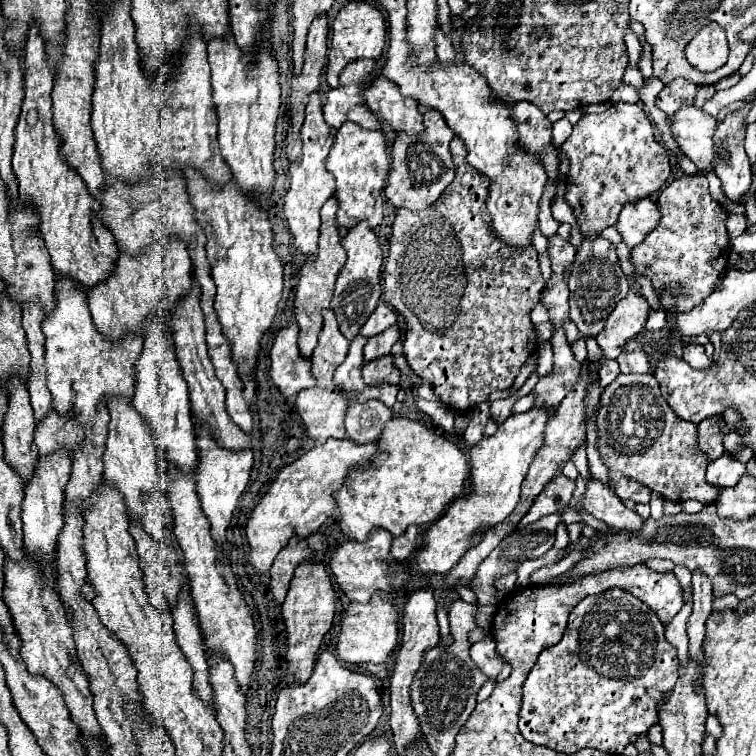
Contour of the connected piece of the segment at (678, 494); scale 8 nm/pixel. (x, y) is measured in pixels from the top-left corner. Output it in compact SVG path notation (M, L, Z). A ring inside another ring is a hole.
M619 374L601 392L601 408L595 424L595 446L609 470L641 482L665 500L685 502L693 498L703 504L715 502L719 488L705 480L709 458L697 446L697 424L673 414L653 374Z

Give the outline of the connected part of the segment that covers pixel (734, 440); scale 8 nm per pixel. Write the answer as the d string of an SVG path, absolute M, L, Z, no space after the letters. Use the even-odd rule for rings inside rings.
M730 432L725 435L723 439L724 448L728 451L740 451L744 445L742 444L742 436L735 432Z

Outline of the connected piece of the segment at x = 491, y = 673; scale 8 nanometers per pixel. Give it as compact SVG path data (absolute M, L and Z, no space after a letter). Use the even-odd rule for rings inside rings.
M493 636L483 638L481 642L475 642L471 646L471 658L477 664L477 668L489 676L489 680L495 680L501 672L501 660L495 656L495 640Z

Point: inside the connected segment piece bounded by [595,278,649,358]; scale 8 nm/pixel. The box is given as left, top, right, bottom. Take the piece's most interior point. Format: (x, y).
(628, 318)

